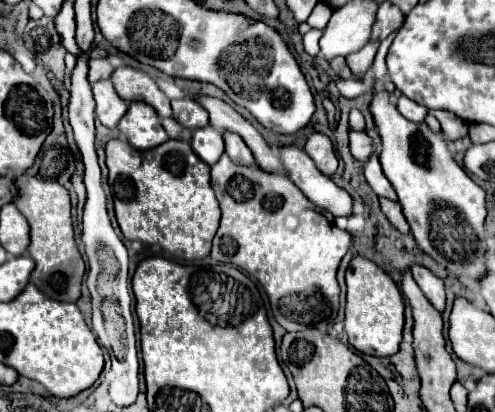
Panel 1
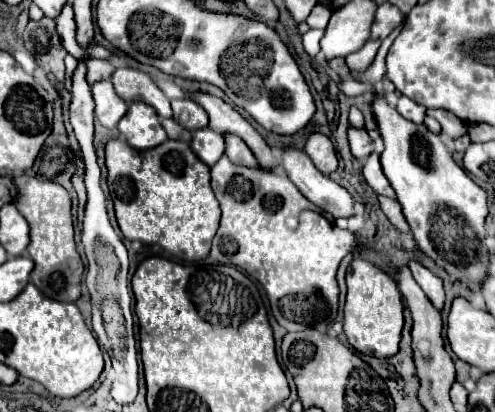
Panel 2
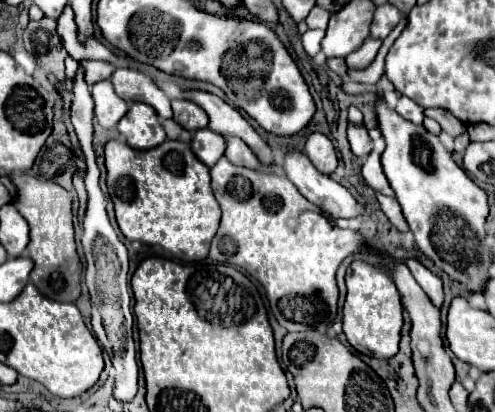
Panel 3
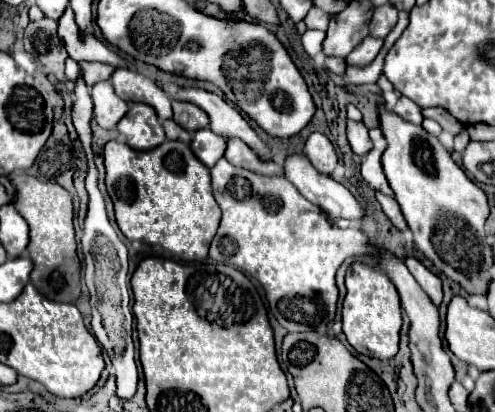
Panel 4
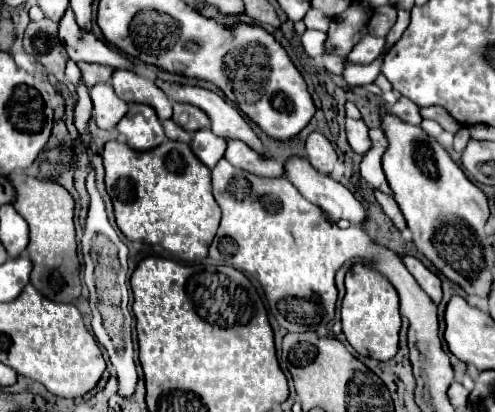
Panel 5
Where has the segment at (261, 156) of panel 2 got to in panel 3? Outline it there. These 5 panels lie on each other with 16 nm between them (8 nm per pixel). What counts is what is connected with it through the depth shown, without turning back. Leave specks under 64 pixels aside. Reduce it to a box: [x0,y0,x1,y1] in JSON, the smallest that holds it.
[180,90,274,164]

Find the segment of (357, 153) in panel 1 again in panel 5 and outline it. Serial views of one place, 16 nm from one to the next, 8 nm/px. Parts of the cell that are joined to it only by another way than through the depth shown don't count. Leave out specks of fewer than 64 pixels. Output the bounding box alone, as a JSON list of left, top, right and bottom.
[346,118,372,154]

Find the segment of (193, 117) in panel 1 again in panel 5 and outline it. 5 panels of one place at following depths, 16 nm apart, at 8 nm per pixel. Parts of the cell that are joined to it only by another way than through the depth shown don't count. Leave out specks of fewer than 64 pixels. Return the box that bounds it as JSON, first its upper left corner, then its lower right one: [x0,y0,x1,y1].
[172,104,210,132]

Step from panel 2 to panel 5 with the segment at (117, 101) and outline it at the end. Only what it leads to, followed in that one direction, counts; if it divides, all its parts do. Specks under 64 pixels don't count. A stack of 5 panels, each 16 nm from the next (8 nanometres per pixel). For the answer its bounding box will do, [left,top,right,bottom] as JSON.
[90,82,128,130]

